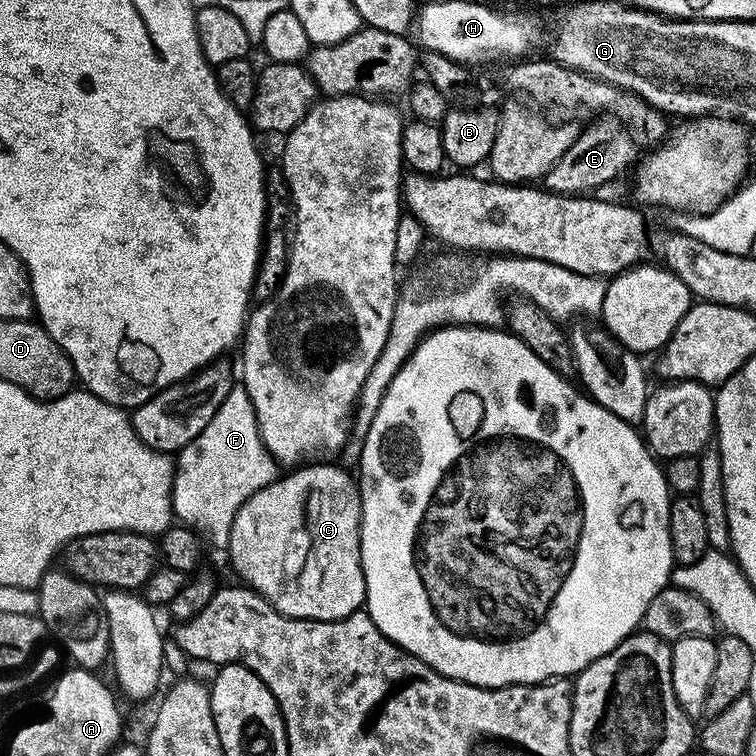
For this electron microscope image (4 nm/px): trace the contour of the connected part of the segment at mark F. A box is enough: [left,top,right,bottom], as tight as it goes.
[172,383,281,546]

